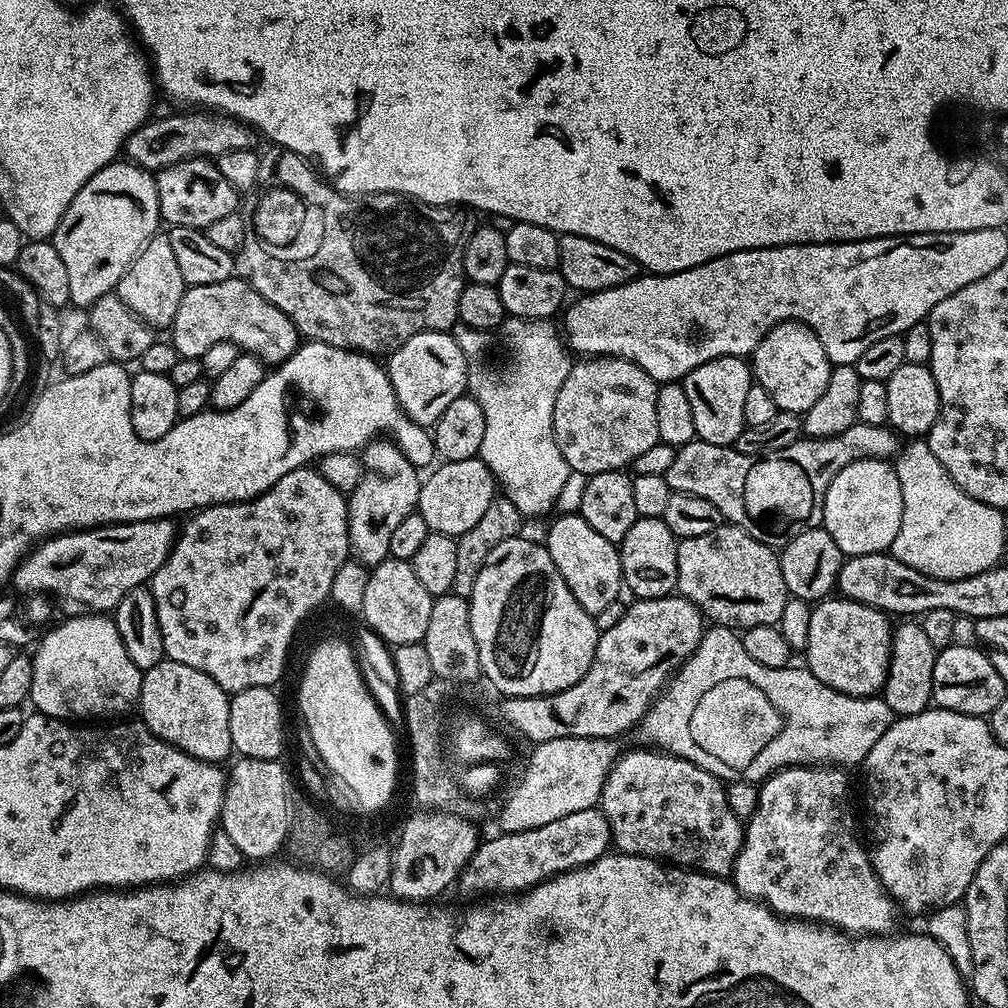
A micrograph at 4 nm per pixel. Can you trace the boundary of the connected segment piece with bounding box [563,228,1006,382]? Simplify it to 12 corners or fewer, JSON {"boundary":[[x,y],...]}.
{"boundary":[[1004,228],[732,252],[563,313],[657,382],[799,320],[833,365],[994,274]]}

